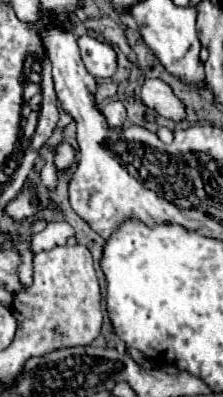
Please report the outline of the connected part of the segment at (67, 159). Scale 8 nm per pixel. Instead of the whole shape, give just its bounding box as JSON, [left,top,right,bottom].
[54,142,76,172]

